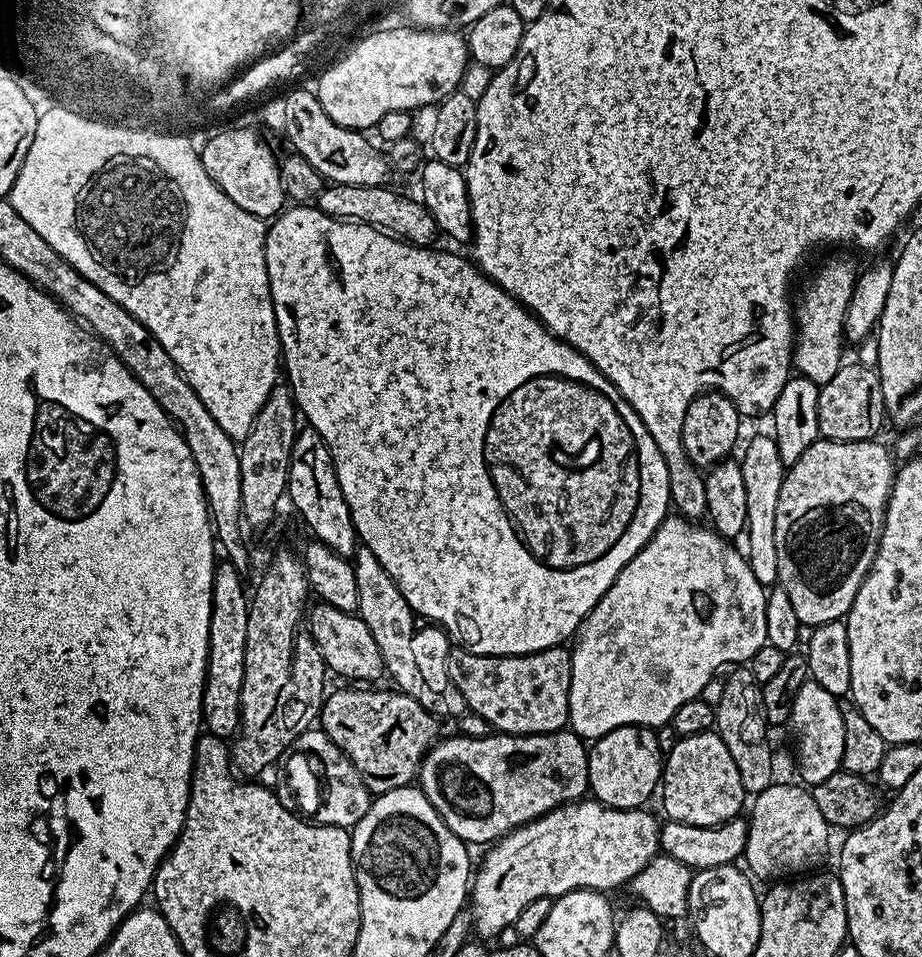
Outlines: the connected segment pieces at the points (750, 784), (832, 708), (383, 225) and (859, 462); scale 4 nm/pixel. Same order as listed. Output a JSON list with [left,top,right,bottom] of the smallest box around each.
[[716,666,774,796],[788,678,846,787],[318,184,438,248],[774,438,892,626]]

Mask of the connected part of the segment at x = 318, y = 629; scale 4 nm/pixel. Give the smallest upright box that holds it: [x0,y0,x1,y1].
[307,602,385,682]

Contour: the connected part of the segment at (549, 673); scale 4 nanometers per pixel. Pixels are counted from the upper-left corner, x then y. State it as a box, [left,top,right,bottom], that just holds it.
[448,646,572,736]

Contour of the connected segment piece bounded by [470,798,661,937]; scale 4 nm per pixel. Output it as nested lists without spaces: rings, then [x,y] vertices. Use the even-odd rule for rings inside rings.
[[[585,798],[561,804],[552,812],[500,837],[485,851],[489,852],[481,864],[479,861],[470,884],[470,909],[475,935],[496,936],[506,931],[535,900],[547,901],[583,888],[608,894],[611,888],[620,888],[623,884],[625,887],[661,851],[661,821],[644,811],[648,810],[643,807],[611,808],[595,798]]]

